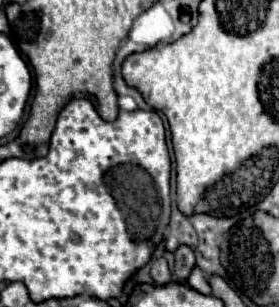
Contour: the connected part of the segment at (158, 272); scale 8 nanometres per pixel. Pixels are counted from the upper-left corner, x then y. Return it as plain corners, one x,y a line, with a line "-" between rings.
155,258
151,260
151,278
155,284
167,284
171,280
169,264
165,258

